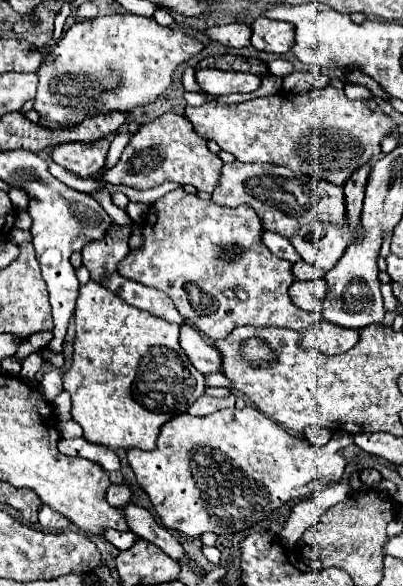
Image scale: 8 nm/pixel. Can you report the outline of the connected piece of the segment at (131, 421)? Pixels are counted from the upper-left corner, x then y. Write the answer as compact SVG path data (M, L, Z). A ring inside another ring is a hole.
M89 279L87 285L79 285L79 299L75 303L75 323L77 323L77 335L75 335L75 345L73 345L73 363L69 367L69 371L63 375L63 389L71 395L73 399L73 409L71 409L71 415L73 419L83 427L83 437L91 443L99 443L99 445L105 445L105 447L121 447L121 449L131 449L131 447L137 447L137 449L143 449L143 451L153 451L155 449L155 441L159 437L159 427L163 423L167 423L173 415L179 415L179 413L185 413L187 407L191 403L195 403L195 399L199 395L205 393L205 375L199 373L191 361L187 359L185 351L181 349L179 345L179 327L175 327L175 323L167 323L165 319L159 319L155 315L151 315L149 311L141 311L137 307L131 307L127 305L121 297L117 297L115 293L107 291L105 287L101 287L99 283L95 283L93 279Z

